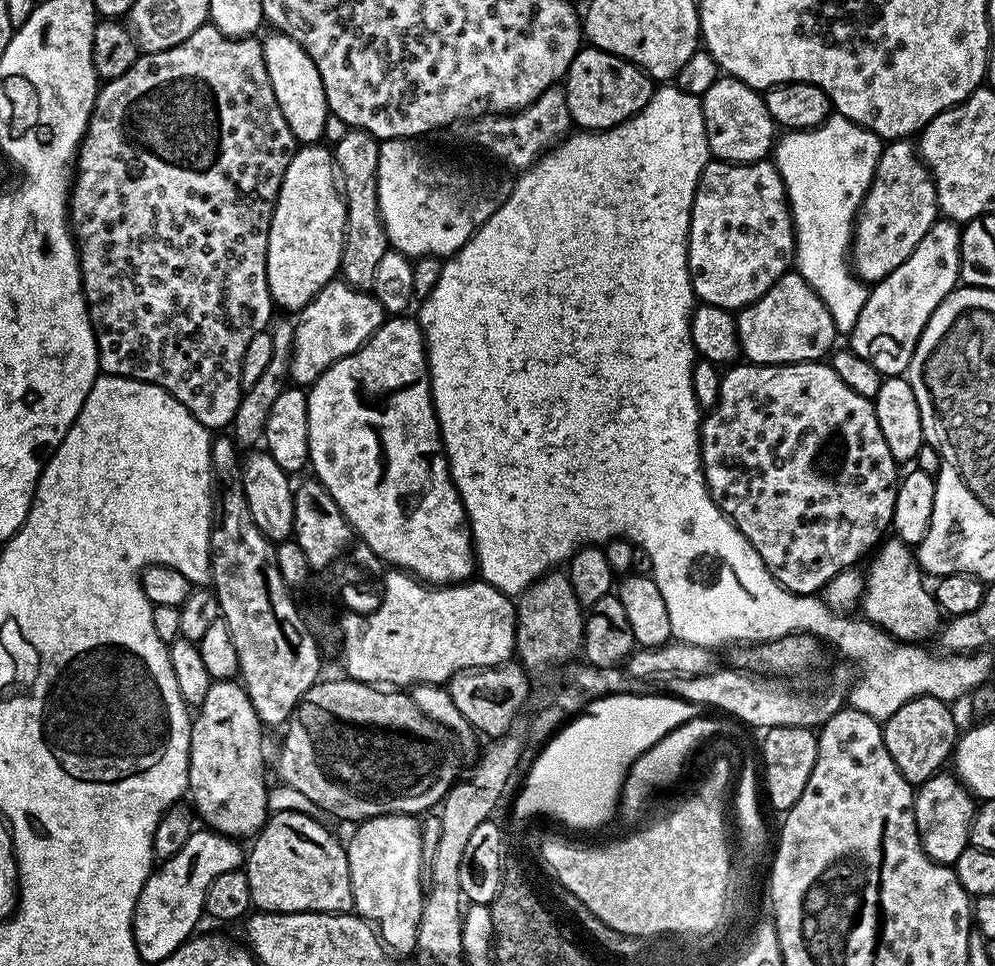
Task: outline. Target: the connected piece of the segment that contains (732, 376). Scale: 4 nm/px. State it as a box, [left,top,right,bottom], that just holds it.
[700,362,898,596]

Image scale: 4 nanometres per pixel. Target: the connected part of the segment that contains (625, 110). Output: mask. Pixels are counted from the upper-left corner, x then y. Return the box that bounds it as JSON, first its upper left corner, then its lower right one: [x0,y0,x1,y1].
[562,46,654,130]

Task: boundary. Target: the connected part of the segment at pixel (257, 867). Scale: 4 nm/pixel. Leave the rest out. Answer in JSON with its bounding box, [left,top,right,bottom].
[246,812,353,912]

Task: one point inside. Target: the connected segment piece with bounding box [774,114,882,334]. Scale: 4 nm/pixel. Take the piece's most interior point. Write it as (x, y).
(826, 171)

